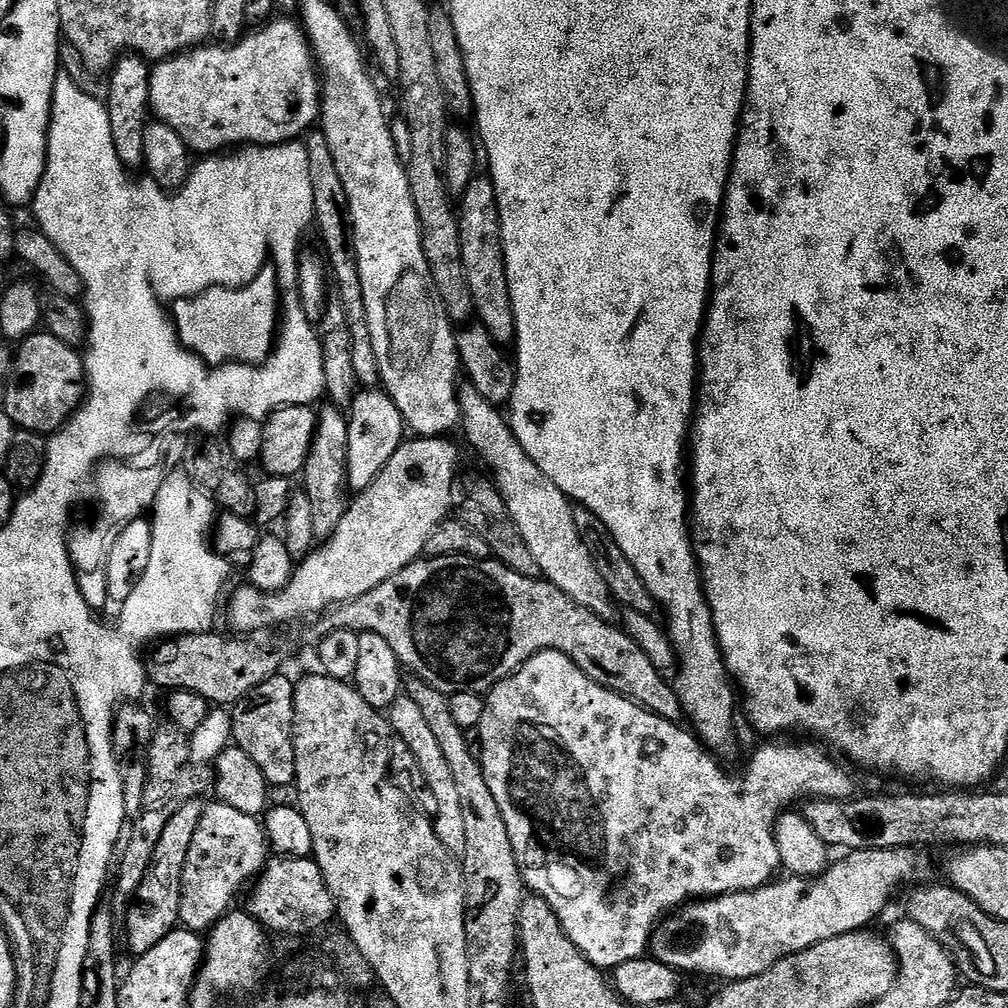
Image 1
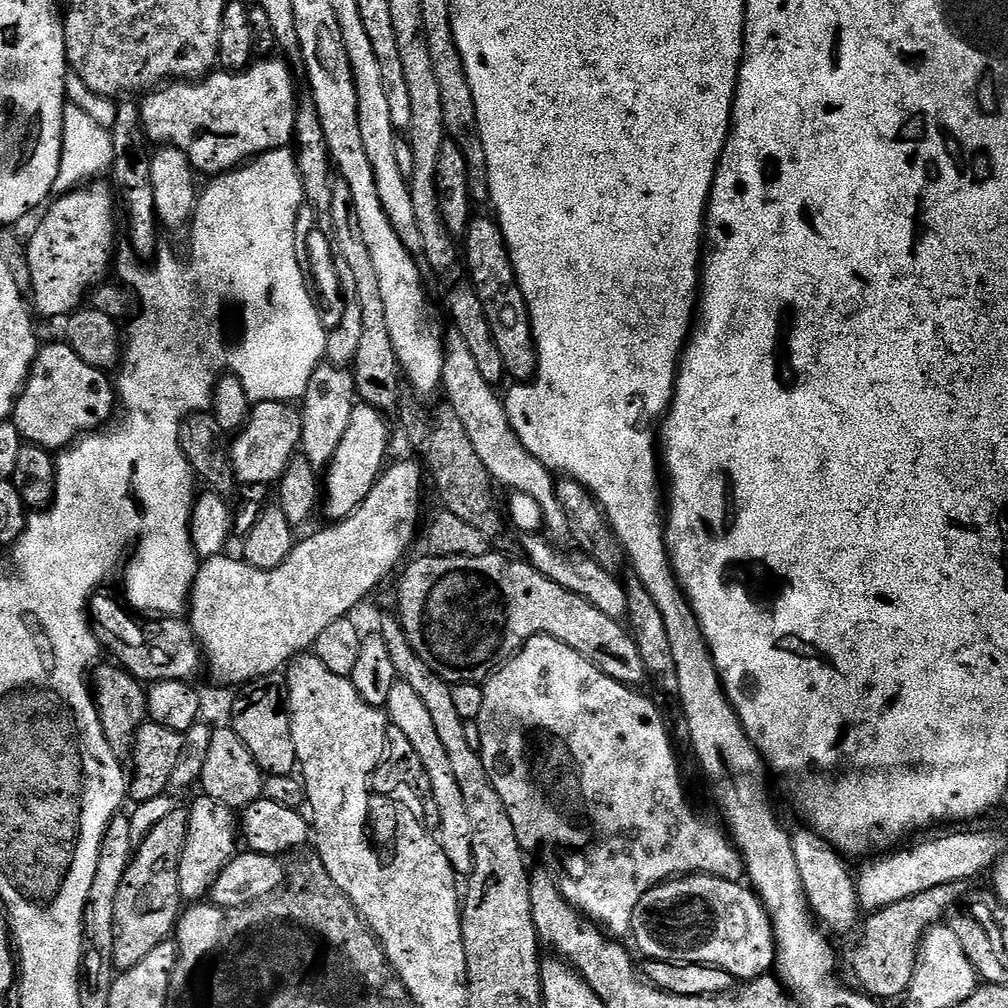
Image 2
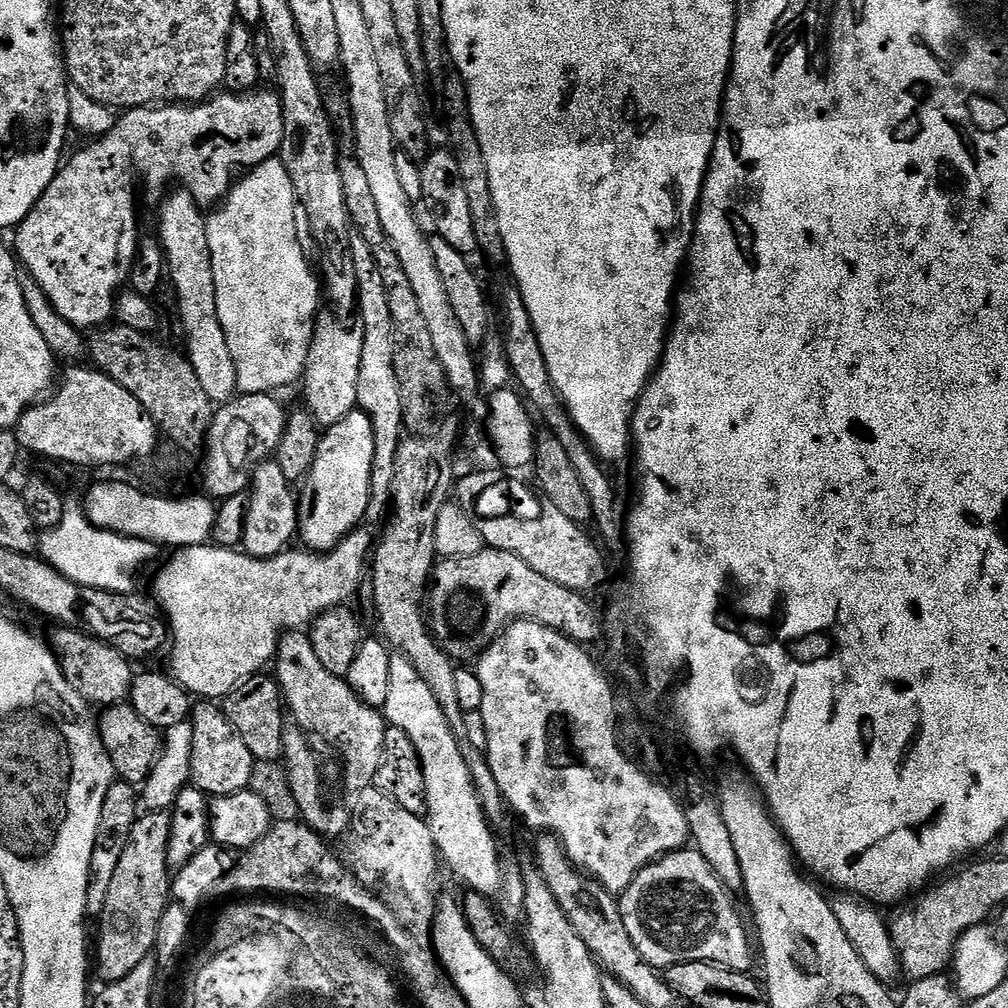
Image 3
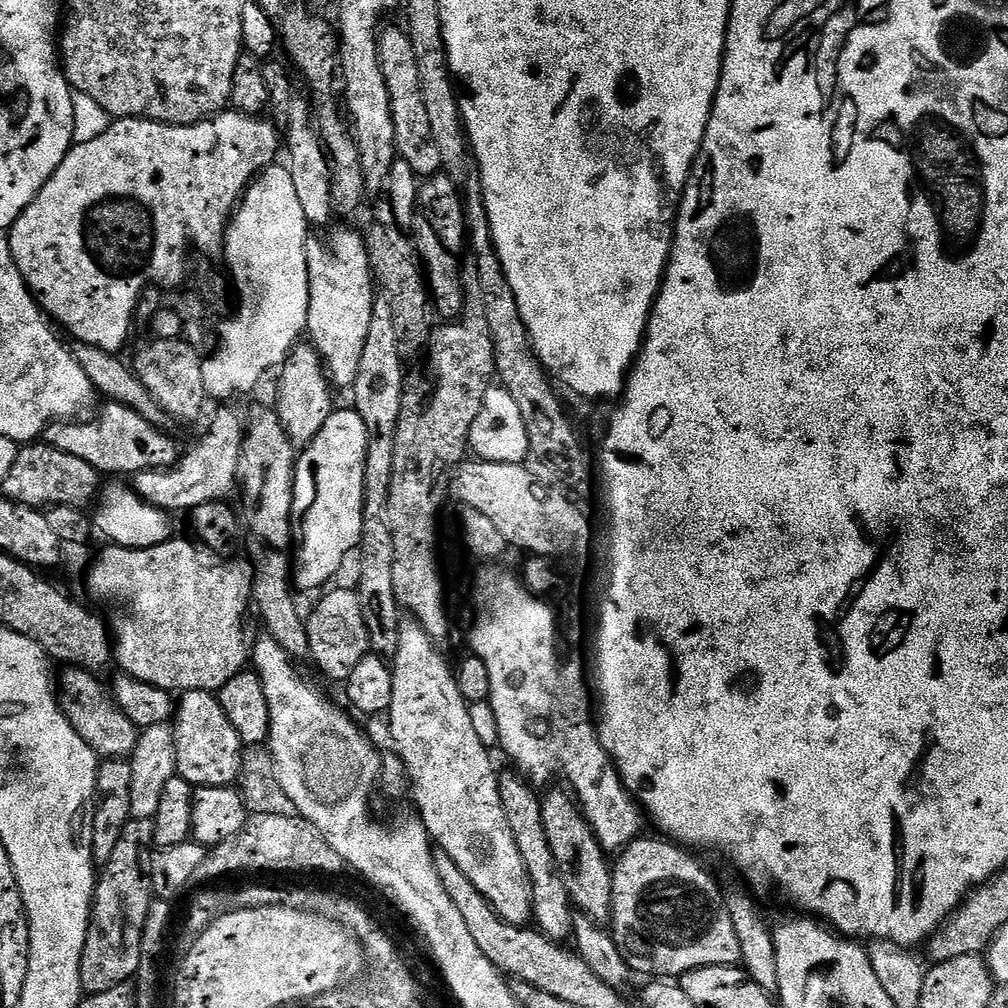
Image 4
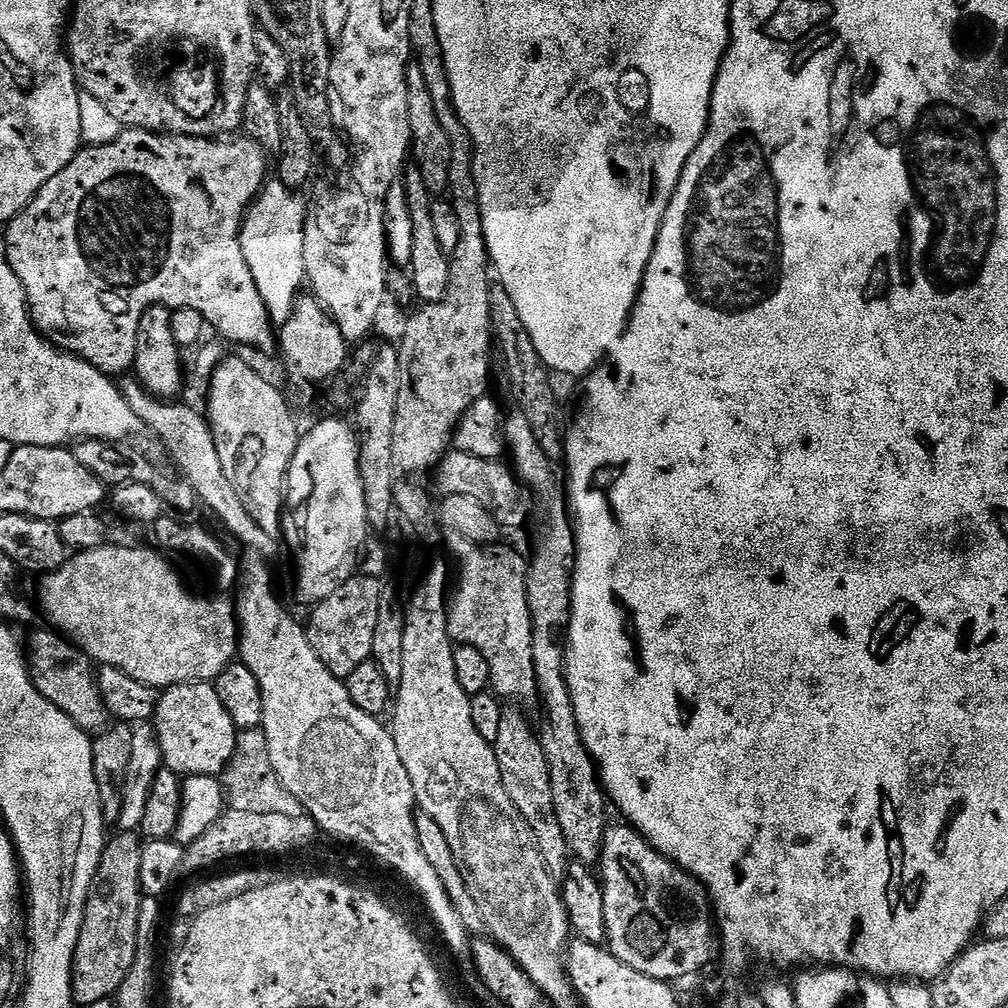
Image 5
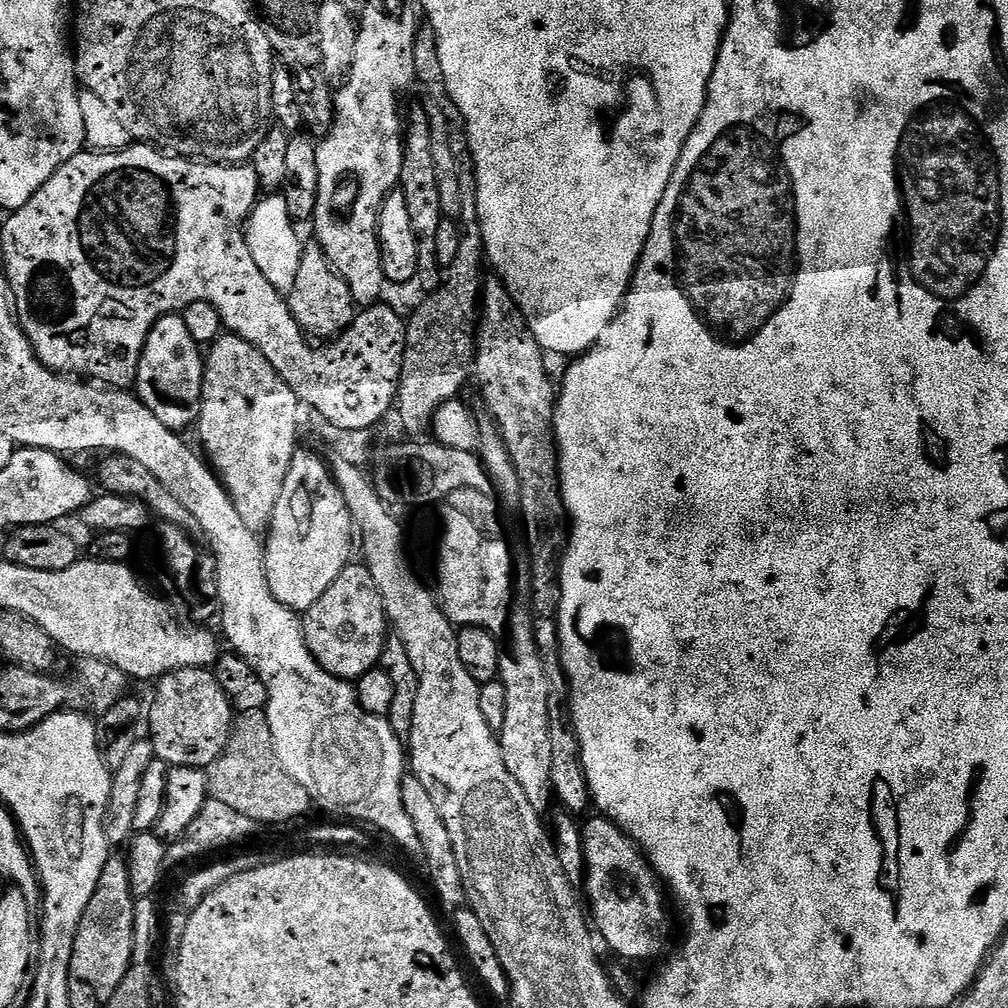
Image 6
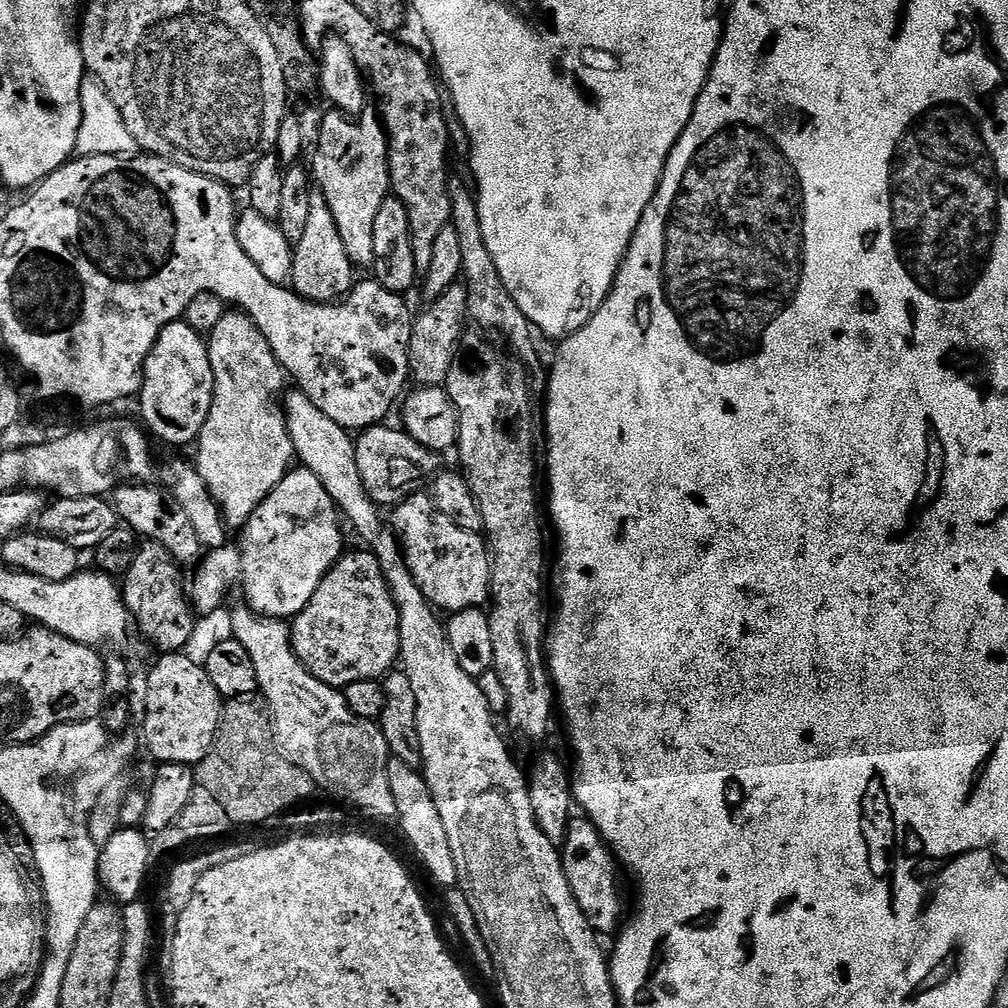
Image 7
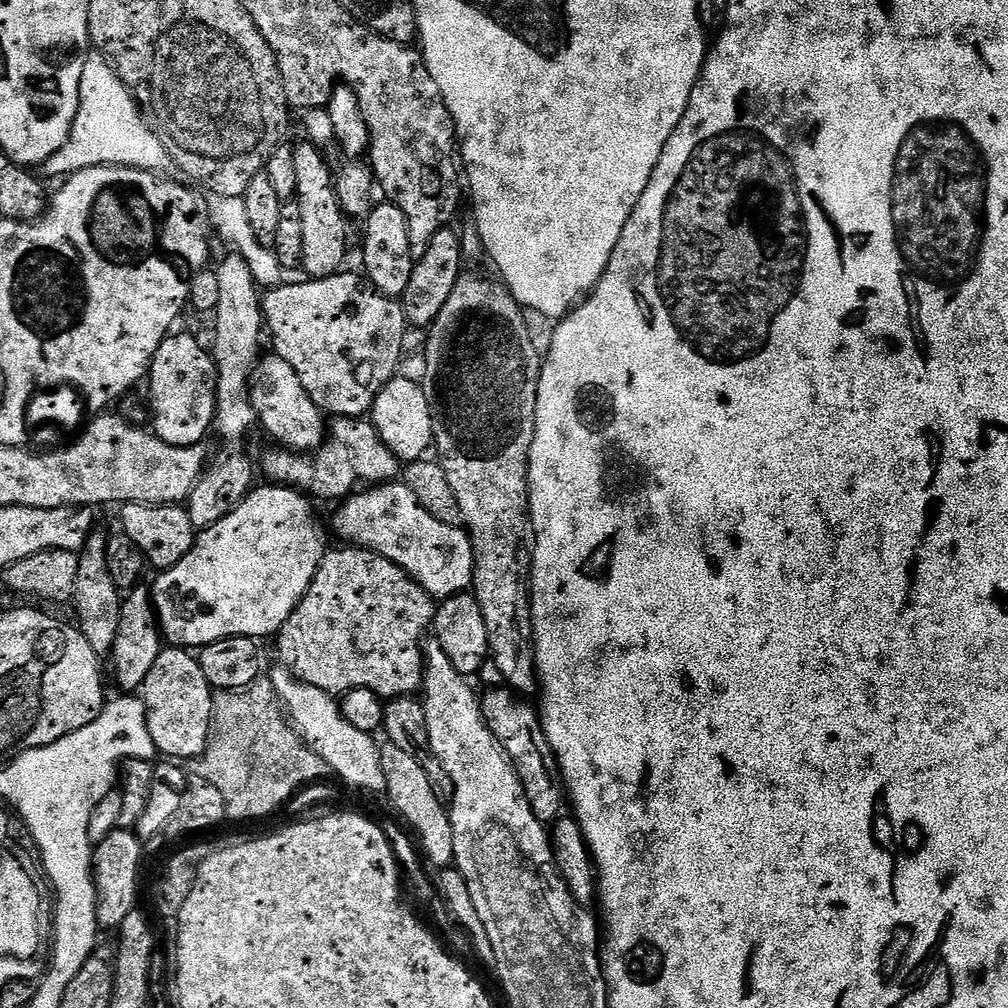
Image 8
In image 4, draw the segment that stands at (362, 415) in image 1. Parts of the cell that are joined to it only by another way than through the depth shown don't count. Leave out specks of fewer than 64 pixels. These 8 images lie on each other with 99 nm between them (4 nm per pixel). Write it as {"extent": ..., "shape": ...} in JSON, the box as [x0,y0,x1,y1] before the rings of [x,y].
{"extent":[292,406,367,589],"shape":[[[352,406],[337,407],[332,411],[330,418],[326,418],[326,426],[318,432],[318,438],[299,453],[292,503],[292,530],[298,534],[298,544],[300,540],[300,565],[297,563],[294,568],[297,589],[323,589],[331,585],[344,559],[359,549],[364,521],[367,453],[366,422],[362,422]]]}

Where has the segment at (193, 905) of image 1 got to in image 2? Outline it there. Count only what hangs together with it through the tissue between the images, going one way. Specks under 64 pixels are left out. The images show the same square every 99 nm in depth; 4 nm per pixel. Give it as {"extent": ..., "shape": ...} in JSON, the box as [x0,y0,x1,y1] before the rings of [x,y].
{"extent":[178,794,238,902],"shape":[[[203,794],[188,808],[188,833],[186,846],[178,866],[178,886],[185,901],[200,902],[212,891],[212,884],[222,874],[222,870],[237,855],[238,816],[233,809],[222,802]]]}

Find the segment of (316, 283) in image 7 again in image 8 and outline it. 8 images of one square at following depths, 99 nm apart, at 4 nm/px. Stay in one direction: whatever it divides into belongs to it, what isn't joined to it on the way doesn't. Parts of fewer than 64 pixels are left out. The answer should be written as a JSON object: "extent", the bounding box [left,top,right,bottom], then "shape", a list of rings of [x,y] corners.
{"extent":[293,143,350,278],"shape":[[[303,143],[295,145],[293,149],[294,167],[298,173],[296,200],[302,210],[302,256],[304,258],[302,268],[303,271],[308,271],[307,275],[312,278],[335,276],[345,267],[344,259],[348,256],[348,224],[350,224],[350,220],[344,214],[344,207],[340,205],[340,199],[336,193],[334,168],[328,165],[328,160],[324,157],[327,155],[316,144]]]}

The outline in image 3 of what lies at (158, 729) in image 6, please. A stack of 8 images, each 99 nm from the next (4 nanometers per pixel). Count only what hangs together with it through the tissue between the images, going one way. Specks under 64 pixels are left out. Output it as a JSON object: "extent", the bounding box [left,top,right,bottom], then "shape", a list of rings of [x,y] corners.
{"extent":[190,702,253,798],"shape":[[[200,702],[192,709],[190,723],[194,730],[191,783],[209,798],[232,795],[247,789],[252,782],[253,758],[246,742],[238,738],[234,726],[226,718],[223,707]]]}

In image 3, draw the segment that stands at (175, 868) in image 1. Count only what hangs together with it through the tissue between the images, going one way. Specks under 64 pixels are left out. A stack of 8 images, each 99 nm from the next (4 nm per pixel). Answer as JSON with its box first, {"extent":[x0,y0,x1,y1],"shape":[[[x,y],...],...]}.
{"extent":[94,810,172,984],"shape":[[[151,810],[140,814],[130,830],[126,850],[119,859],[114,878],[111,879],[110,890],[107,891],[105,908],[98,917],[100,937],[94,940],[94,972],[101,976],[104,984],[113,984],[130,970],[138,967],[138,962],[149,959],[153,955],[156,938],[160,934],[162,914],[168,909],[172,900],[172,876],[168,867],[168,847],[170,846],[170,826],[172,825],[171,811],[154,812]]]}

